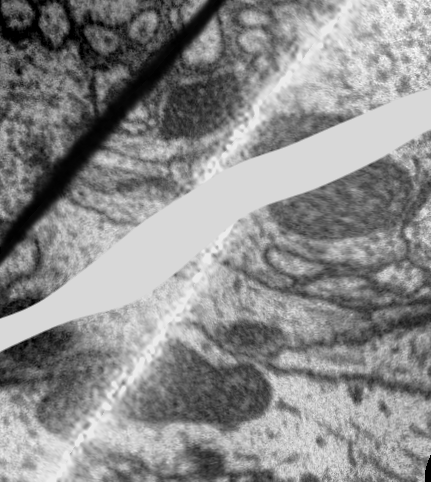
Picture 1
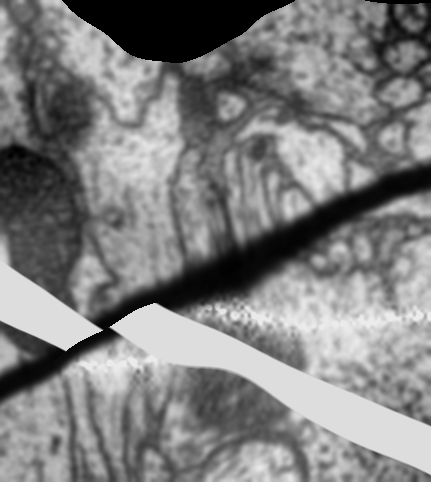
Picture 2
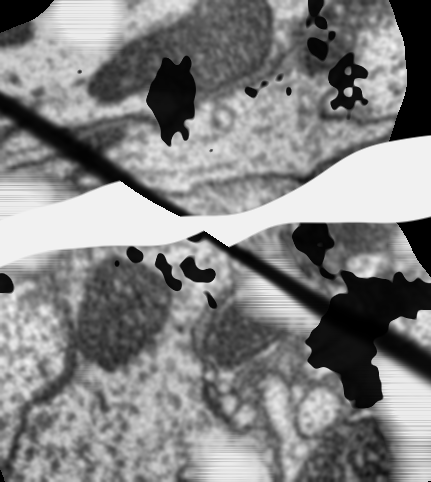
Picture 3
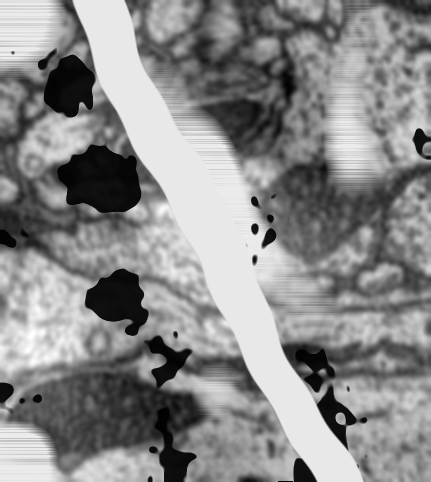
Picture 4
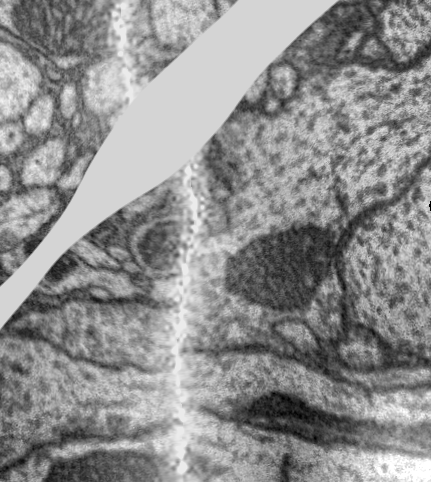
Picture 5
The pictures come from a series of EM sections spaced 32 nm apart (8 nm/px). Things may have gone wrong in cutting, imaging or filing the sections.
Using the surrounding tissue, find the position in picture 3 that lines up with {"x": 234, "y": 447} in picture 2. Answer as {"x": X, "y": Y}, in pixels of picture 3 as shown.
{"x": 67, "y": 322}

